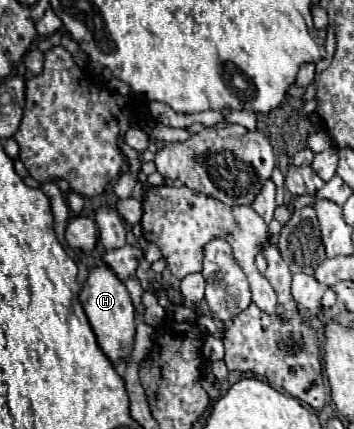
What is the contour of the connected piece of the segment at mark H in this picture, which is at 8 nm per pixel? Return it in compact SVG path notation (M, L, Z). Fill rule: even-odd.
M99 264L89 272L89 278L81 290L81 304L83 310L95 330L97 342L101 350L109 356L111 362L121 362L127 360L131 350L133 350L133 338L135 338L135 310L131 296L125 288L125 284L117 278L117 274L107 266Z

